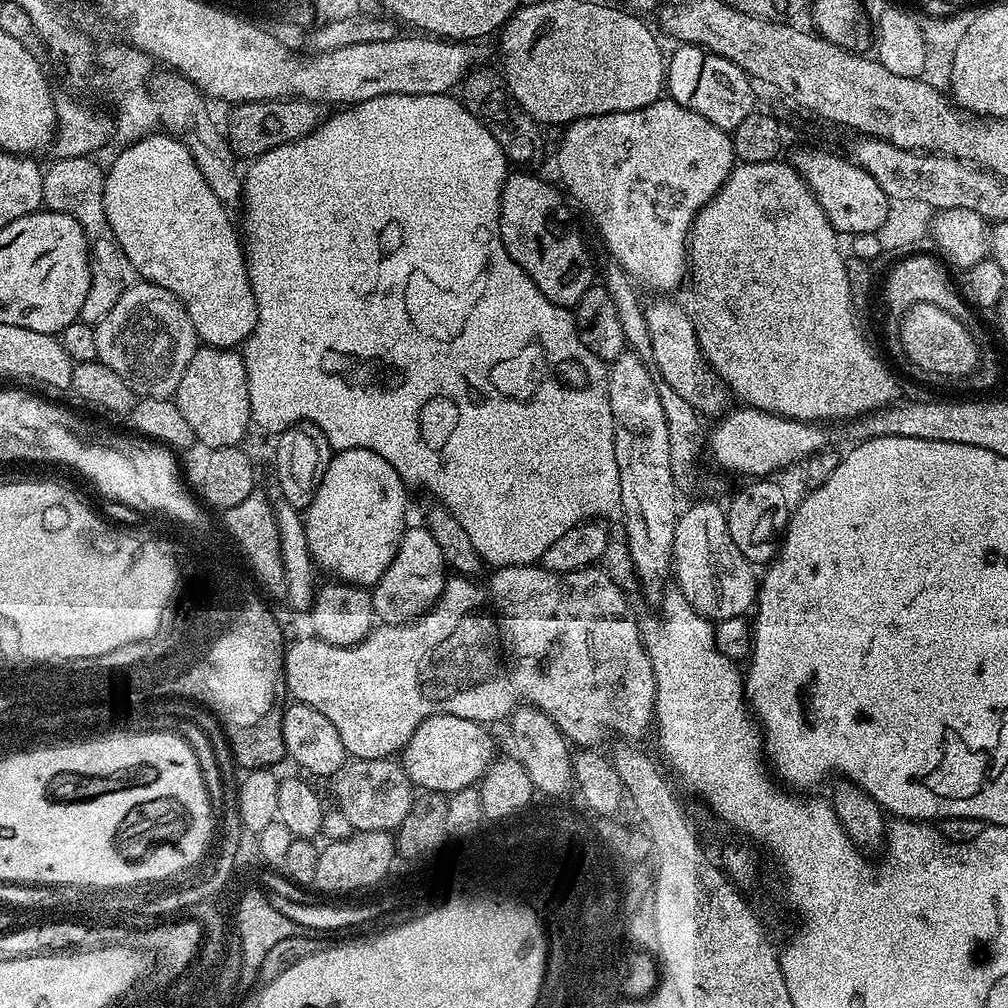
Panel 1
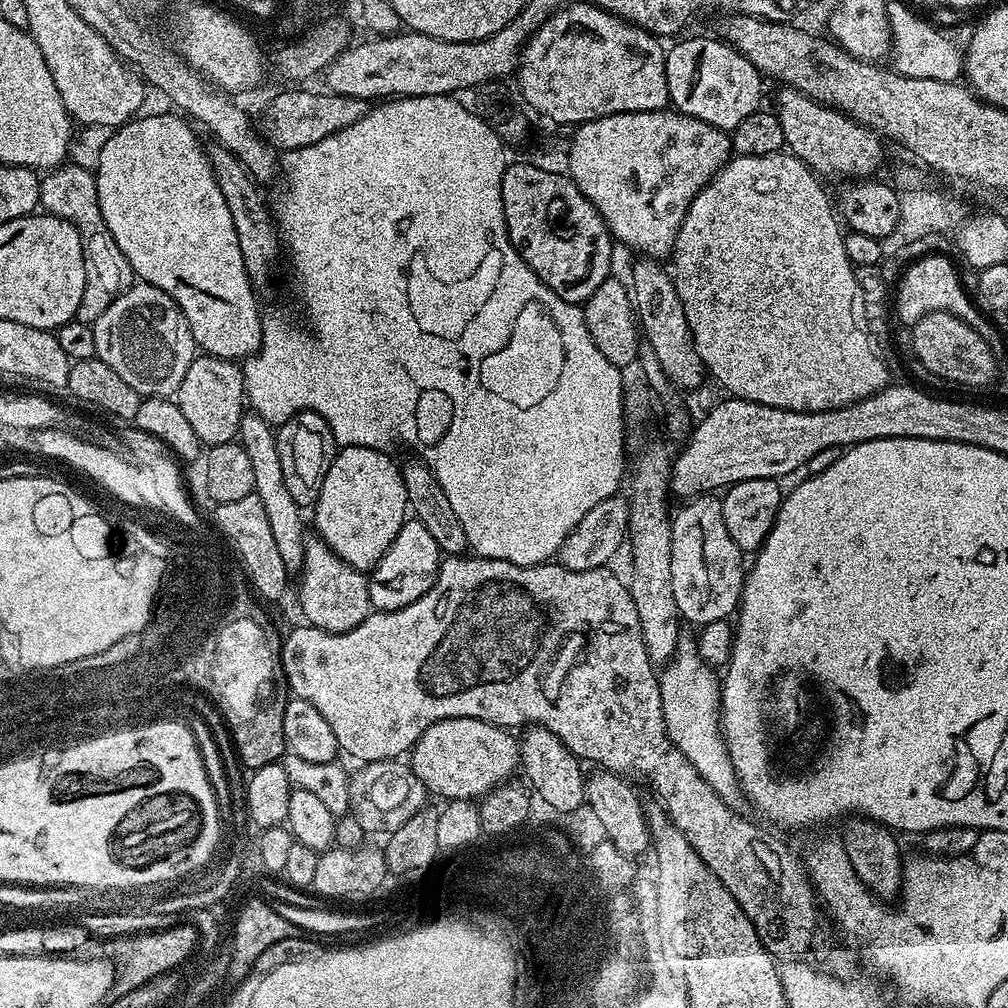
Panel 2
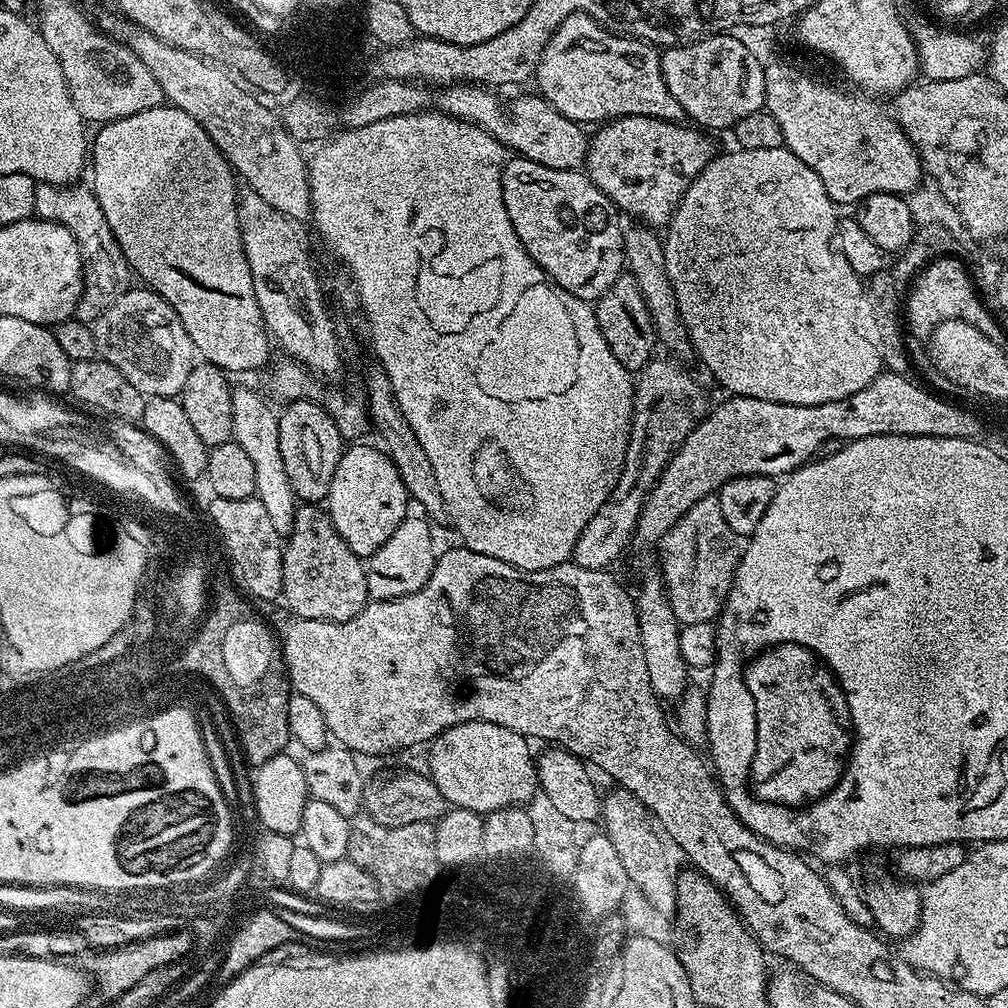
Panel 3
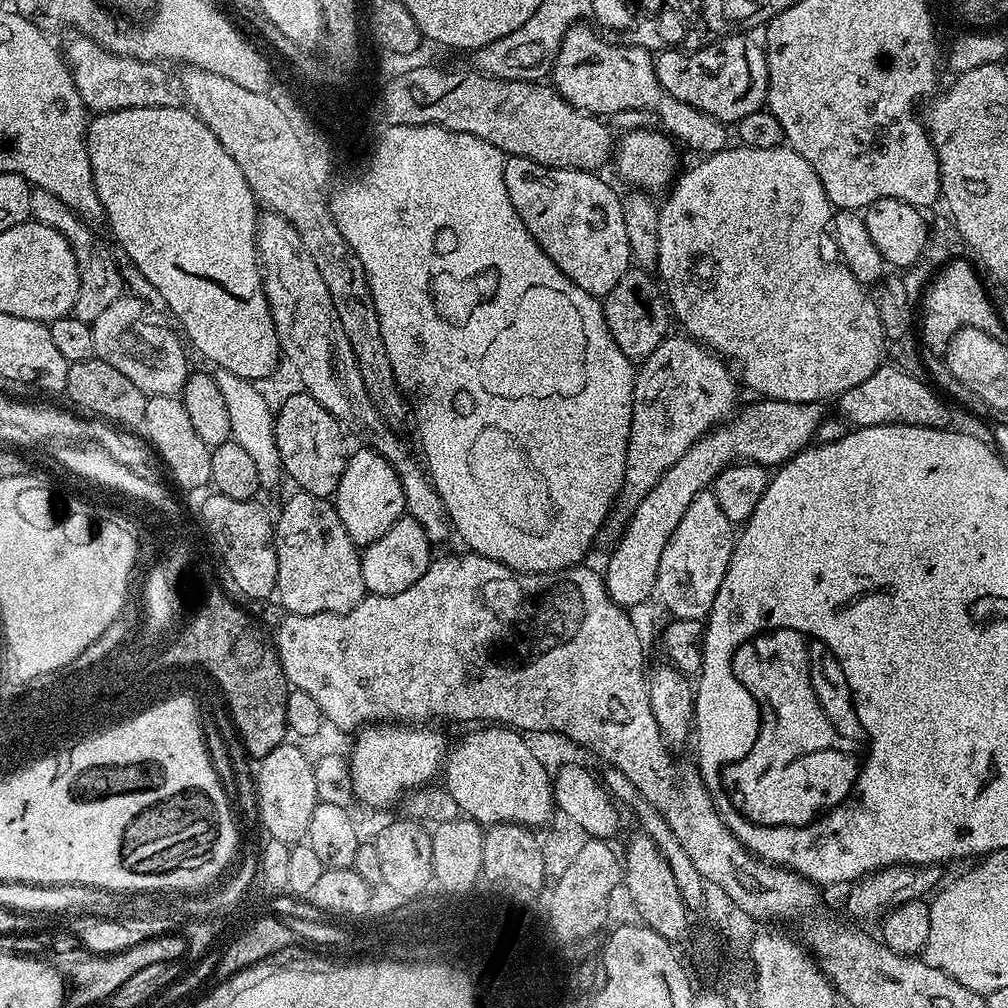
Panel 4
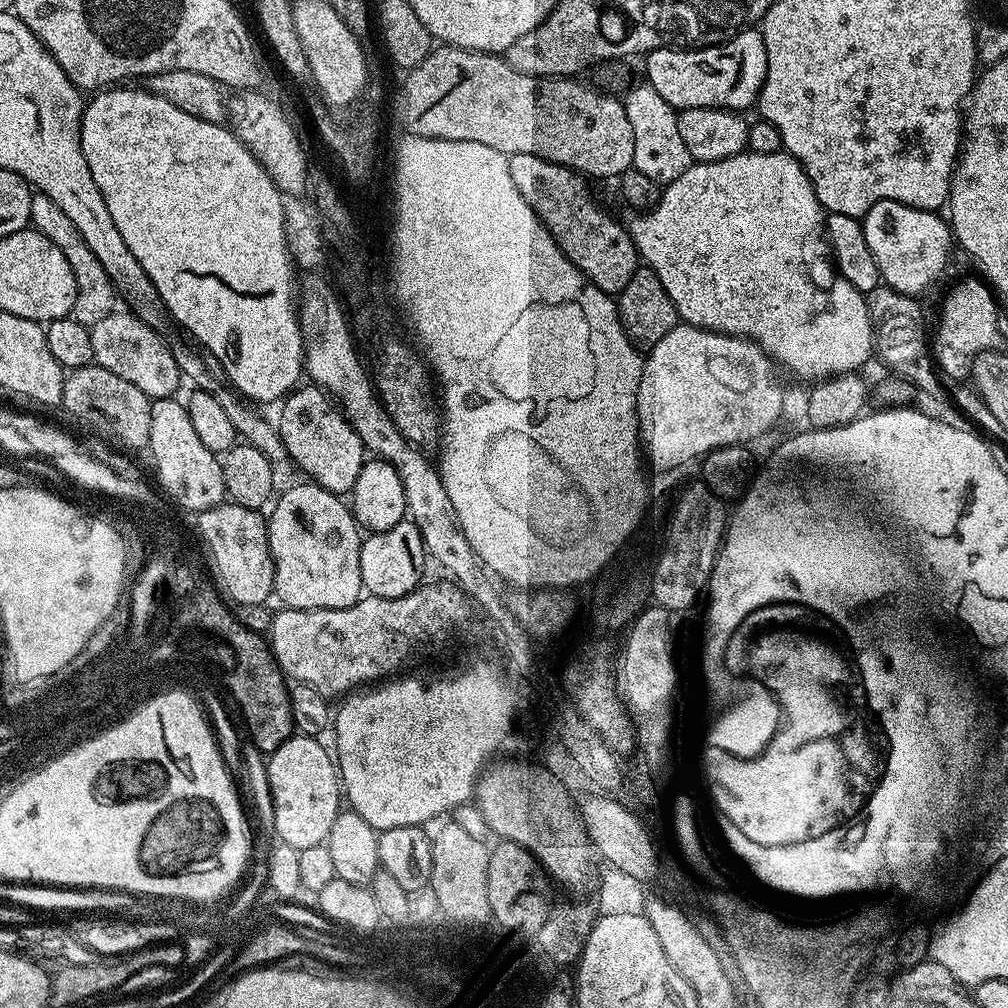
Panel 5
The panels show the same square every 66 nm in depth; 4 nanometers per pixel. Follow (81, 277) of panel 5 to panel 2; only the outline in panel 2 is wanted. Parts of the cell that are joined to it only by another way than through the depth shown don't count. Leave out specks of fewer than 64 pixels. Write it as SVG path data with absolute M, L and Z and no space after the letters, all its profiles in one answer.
M65 162L40 176L39 207L47 215L70 222L78 230L84 251L86 290L82 290L82 302L78 302L76 319L93 325L98 318L102 318L102 314L106 314L106 310L110 310L110 306L127 288L132 287L134 273L130 262L126 262L126 254L122 254L118 242L114 242L114 234L110 234L106 218L102 218L93 169L72 163Z

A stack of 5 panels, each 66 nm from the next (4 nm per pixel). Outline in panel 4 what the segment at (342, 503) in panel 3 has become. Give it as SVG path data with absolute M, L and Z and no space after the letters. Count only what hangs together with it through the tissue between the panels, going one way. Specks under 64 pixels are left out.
M360 446L353 456L351 453L347 457L334 503L338 518L342 518L342 526L346 526L346 534L350 534L358 546L367 546L382 538L382 534L386 534L386 530L390 530L390 526L394 526L394 522L398 522L406 512L402 482L394 466L390 466L382 454L367 446Z

